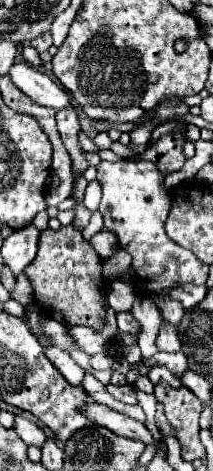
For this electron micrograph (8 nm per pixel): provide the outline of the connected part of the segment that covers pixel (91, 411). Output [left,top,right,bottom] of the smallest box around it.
[85,403,161,453]

